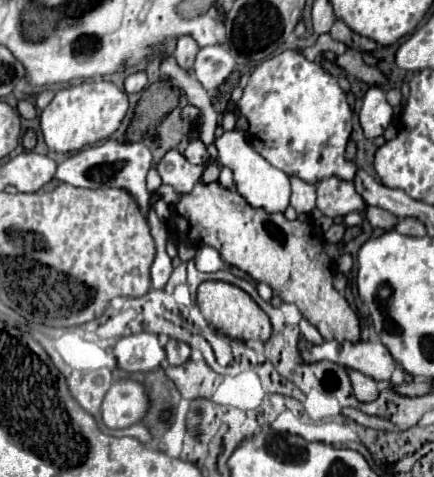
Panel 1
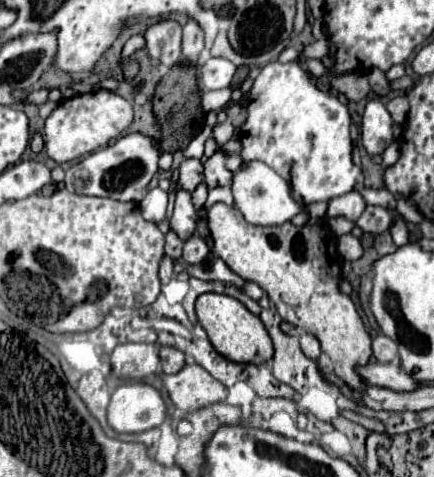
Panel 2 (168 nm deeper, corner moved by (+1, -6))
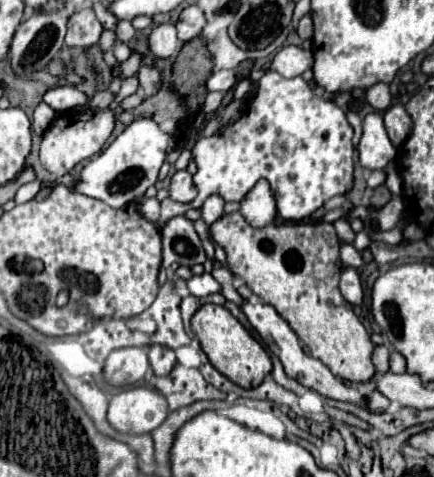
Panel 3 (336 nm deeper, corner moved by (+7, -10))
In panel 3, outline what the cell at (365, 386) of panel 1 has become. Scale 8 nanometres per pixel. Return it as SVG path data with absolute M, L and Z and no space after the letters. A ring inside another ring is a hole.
M233 212L219 218L209 230L211 238L225 250L229 270L243 278L257 296L271 304L279 316L289 322L293 332L297 332L303 344L309 346L313 358L319 358L337 378L347 382L367 382L375 376L371 364L375 346L351 304L339 292L337 274L341 274L341 260L339 238L333 224L269 224L259 228L257 242L257 228L249 226L239 212ZM321 254L323 272L319 264Z

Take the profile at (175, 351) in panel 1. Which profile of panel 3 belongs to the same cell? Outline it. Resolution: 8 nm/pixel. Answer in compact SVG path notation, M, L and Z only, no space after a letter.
M151 346L149 364L151 364L151 368L153 368L153 372L157 376L165 376L177 364L175 352L171 348L167 348L167 346Z

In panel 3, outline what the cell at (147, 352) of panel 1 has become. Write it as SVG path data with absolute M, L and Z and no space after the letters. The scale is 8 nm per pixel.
M119 348L105 360L103 376L111 386L129 386L143 380L147 370L149 360L143 348Z

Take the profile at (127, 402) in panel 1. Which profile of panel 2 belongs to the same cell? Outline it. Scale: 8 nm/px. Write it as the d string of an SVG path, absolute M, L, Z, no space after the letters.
M135 382L119 386L109 402L107 420L117 432L145 432L157 428L165 420L167 408L149 384Z

